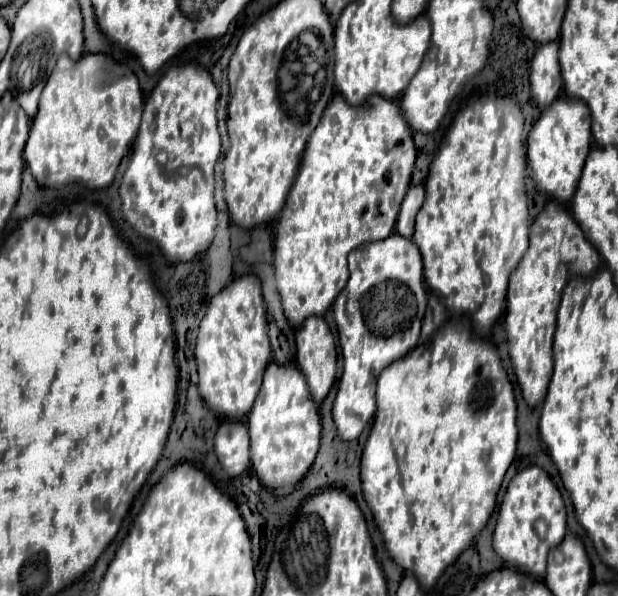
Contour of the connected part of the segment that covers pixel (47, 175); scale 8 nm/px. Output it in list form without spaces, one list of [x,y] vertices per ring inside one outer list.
[[[84,55],[80,61],[58,59],[52,75],[40,97],[40,107],[32,119],[30,137],[24,149],[26,165],[40,187],[64,189],[68,185],[84,185],[86,189],[106,189],[122,157],[128,153],[132,141],[136,139],[140,127],[140,115],[144,107],[144,97],[134,73],[106,55]]]

